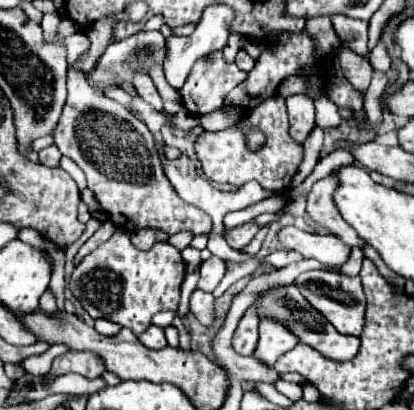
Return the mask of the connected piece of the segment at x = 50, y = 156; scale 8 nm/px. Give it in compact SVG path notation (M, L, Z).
M51 144L51 146L47 146L47 148L43 148L41 152L39 152L39 160L41 160L41 164L45 164L45 166L59 166L59 148L55 146L55 144Z

